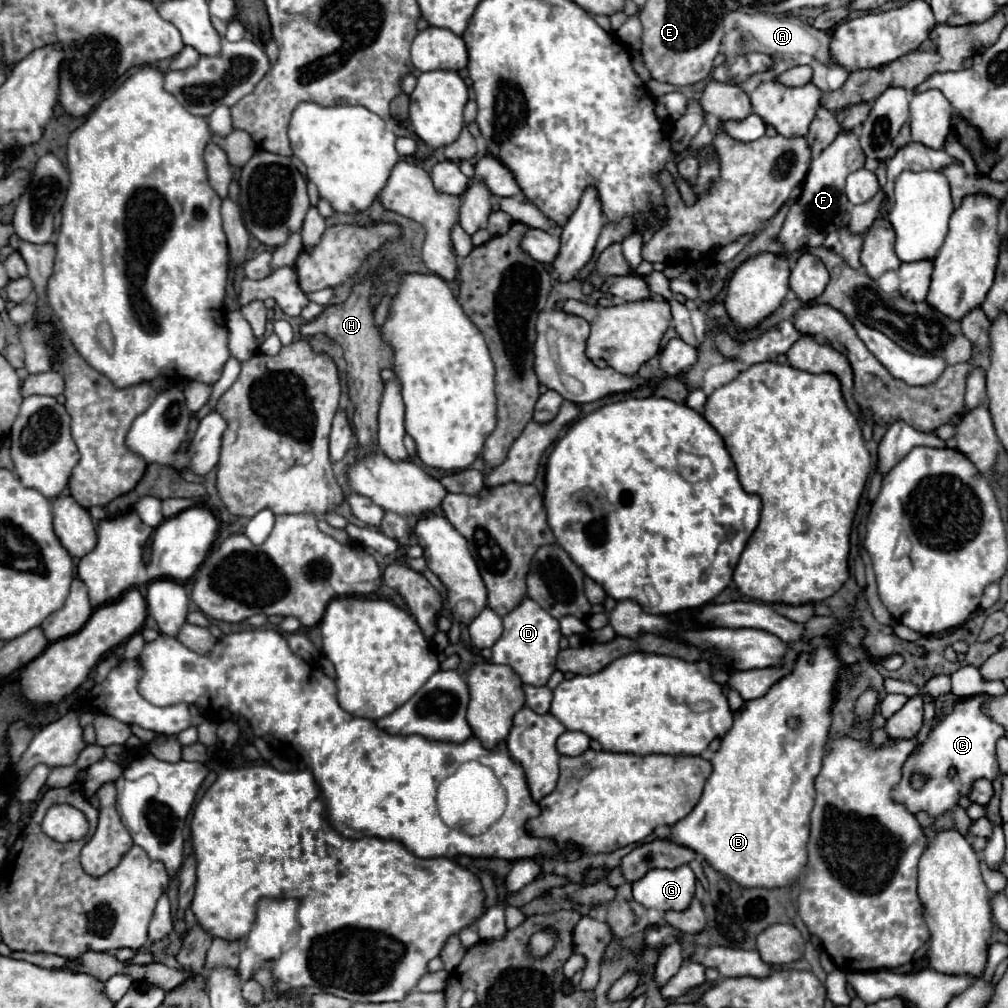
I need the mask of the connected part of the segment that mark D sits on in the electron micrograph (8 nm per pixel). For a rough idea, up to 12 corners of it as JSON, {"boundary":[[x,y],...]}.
{"boundary":[[525,597],[503,617],[491,661],[545,685],[559,621]]}

